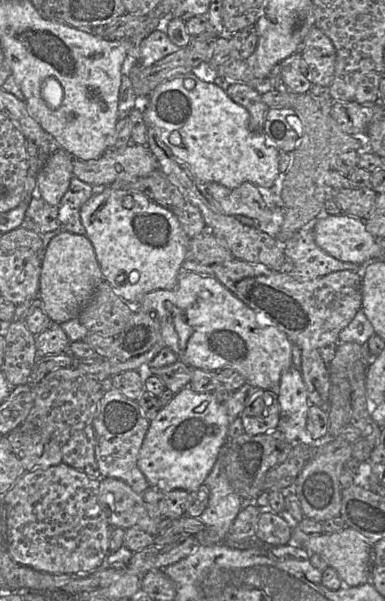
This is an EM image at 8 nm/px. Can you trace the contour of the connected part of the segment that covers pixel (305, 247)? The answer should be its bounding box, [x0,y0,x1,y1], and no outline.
[282,220,361,282]

